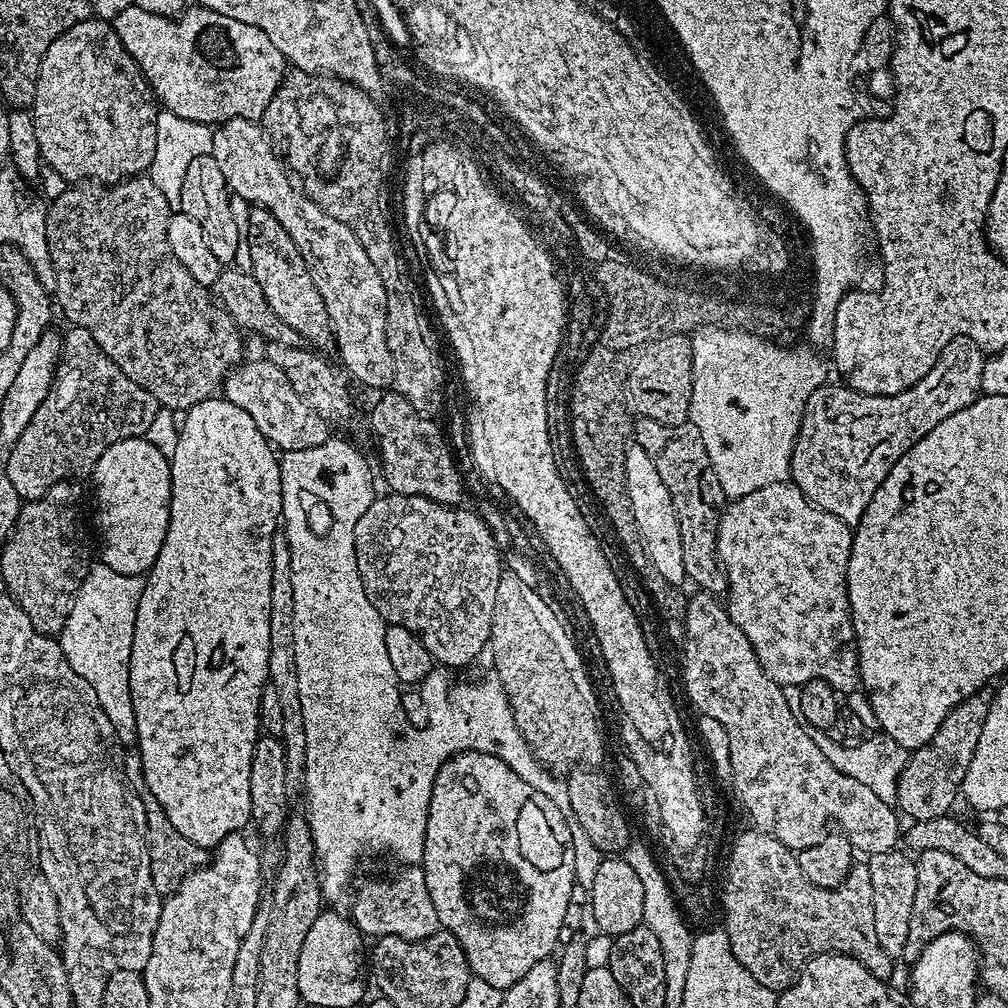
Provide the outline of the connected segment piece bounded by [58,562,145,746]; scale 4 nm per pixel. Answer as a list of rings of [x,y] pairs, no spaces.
[[[103,562],[93,563],[58,633],[66,662],[74,666],[74,674],[90,682],[90,690],[98,694],[102,714],[110,718],[116,739],[124,746],[132,746],[136,742],[134,702],[130,698],[130,650],[134,646],[134,622],[144,581],[144,576],[118,574],[118,570],[110,570],[110,566]]]

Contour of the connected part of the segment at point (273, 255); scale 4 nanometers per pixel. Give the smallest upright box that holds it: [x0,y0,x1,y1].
[246,206,333,350]

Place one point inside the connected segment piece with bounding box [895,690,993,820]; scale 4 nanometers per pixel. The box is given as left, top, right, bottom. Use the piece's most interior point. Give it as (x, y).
(934, 775)

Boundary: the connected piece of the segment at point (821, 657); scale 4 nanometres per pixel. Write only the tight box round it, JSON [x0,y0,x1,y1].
[716,480,860,694]

